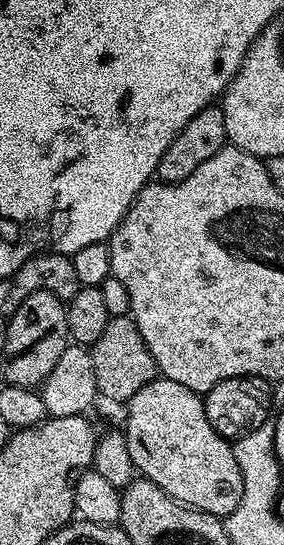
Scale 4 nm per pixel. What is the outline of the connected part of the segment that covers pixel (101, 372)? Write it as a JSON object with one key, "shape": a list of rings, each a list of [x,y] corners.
{"shape":[[[128,315],[109,318],[106,333],[102,333],[102,337],[98,337],[98,341],[91,344],[90,350],[94,365],[94,381],[101,400],[109,399],[112,403],[127,404],[128,400],[134,397],[134,393],[142,389],[142,385],[150,385],[150,381],[157,378],[154,357],[150,357],[150,349],[146,349],[146,341],[142,341],[142,333],[138,333],[138,325]]]}

